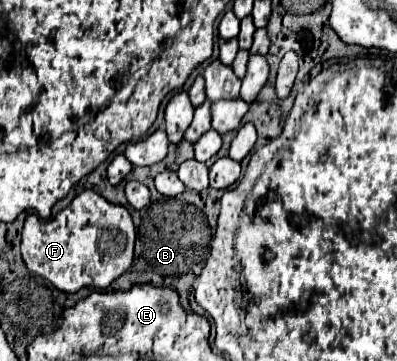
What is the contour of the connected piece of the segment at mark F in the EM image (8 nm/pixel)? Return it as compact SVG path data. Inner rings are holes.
M93 189L81 191L69 207L49 221L29 213L21 237L21 255L27 269L67 293L75 293L81 287L109 287L133 265L133 247L135 225L129 211L119 203L109 203Z

